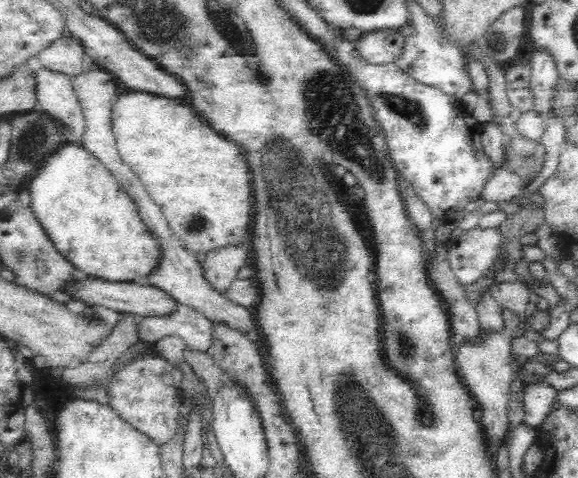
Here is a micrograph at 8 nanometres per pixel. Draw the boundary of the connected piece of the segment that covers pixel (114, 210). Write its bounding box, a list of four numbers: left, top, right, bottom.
[24,139,157,282]

